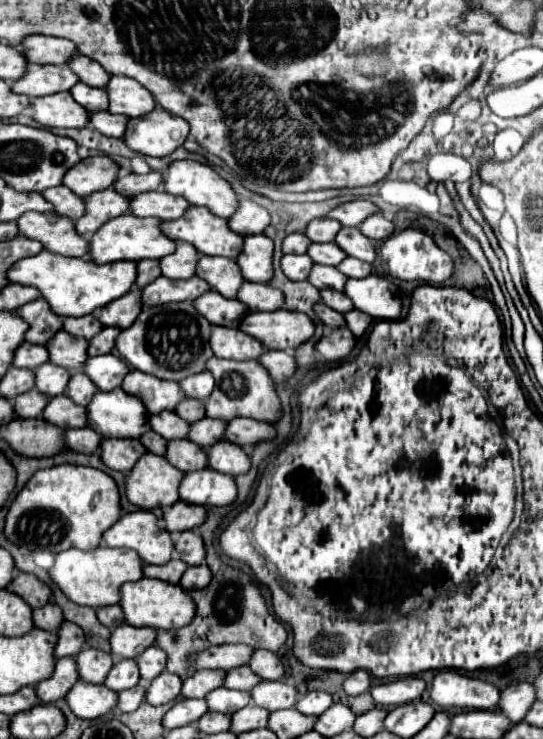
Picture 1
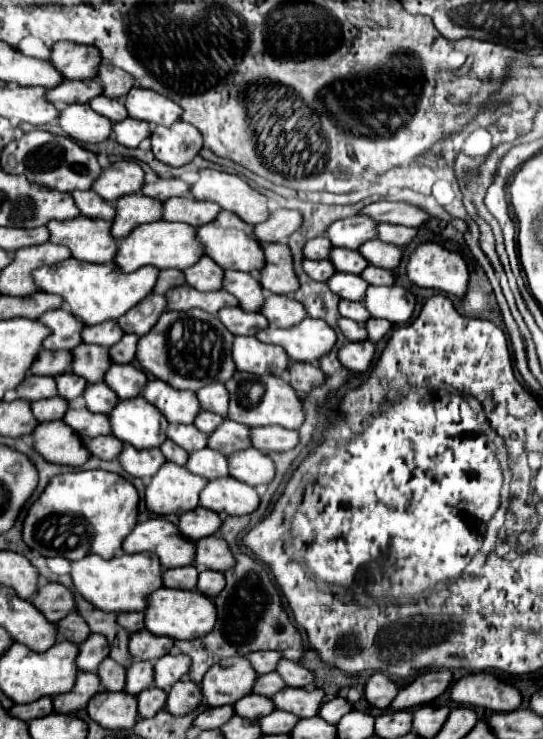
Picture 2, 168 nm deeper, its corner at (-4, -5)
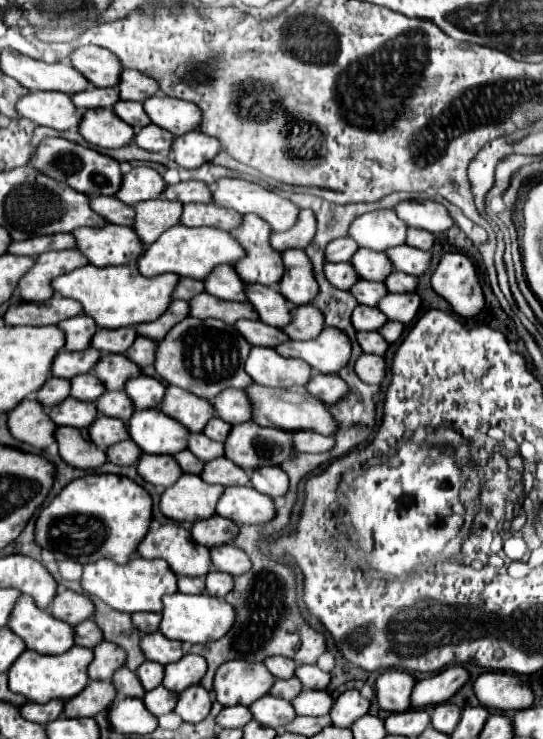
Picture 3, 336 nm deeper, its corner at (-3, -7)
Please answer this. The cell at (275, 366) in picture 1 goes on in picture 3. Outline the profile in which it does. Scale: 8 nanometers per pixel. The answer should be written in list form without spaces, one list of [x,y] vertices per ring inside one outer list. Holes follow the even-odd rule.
[[[314,375],[308,385],[306,385],[308,393],[312,393],[314,397],[318,397],[320,401],[324,401],[326,405],[334,405],[340,399],[344,399],[350,391],[350,387],[346,385],[344,379],[340,379],[338,375]]]

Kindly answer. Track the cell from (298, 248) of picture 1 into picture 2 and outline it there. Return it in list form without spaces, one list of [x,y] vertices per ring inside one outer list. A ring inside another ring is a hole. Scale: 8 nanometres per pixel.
[[[315,237],[309,239],[309,243],[305,243],[303,255],[307,259],[327,259],[329,249],[331,249],[331,241],[327,237]]]

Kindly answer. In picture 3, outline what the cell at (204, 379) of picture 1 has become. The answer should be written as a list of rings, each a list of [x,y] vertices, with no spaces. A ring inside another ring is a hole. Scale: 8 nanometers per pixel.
[[[224,389],[218,397],[214,397],[212,403],[216,407],[216,415],[230,425],[252,419],[252,405],[248,395],[240,389]]]

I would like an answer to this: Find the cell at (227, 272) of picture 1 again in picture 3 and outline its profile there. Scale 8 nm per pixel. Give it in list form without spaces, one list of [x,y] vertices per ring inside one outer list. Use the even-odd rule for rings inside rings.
[[[246,285],[248,301],[254,305],[254,309],[260,313],[260,319],[266,325],[272,327],[284,327],[290,325],[292,319],[292,305],[288,299],[276,289],[266,285]]]

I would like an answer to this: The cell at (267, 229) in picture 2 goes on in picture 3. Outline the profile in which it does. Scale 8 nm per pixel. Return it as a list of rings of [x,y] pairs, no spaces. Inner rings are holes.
[[[302,209],[298,215],[298,223],[284,231],[284,233],[272,233],[270,243],[276,251],[284,249],[304,249],[312,243],[312,237],[316,235],[316,217],[310,209]]]

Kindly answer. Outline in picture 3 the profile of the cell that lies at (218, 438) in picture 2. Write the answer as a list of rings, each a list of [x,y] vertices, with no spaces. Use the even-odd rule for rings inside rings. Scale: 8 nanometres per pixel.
[[[254,421],[234,425],[226,439],[226,457],[246,471],[266,465],[284,465],[296,457],[292,433],[274,427],[260,427]]]

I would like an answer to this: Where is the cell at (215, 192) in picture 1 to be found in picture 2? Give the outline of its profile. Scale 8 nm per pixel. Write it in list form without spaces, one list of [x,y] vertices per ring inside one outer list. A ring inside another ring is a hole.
[[[201,169],[199,179],[191,185],[191,195],[199,201],[217,203],[249,225],[267,219],[267,197],[251,189],[241,177],[225,171]]]

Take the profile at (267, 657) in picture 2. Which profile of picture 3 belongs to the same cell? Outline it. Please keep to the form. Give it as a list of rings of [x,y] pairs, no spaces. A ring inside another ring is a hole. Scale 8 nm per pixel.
[[[268,657],[268,661],[264,661],[264,665],[278,679],[290,679],[290,677],[294,677],[294,671],[296,671],[296,663],[288,657]]]

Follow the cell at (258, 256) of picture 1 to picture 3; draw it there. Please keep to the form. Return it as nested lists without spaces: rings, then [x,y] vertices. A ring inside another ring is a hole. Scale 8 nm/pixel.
[[[288,249],[282,253],[286,273],[278,285],[280,293],[294,305],[310,303],[318,293],[316,279],[312,277],[312,261],[300,249]]]

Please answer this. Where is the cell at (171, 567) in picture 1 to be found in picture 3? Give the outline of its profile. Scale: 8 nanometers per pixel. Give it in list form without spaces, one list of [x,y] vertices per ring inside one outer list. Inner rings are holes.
[[[178,577],[178,589],[180,589],[180,593],[188,593],[188,595],[206,593],[204,579],[200,579],[200,577]]]

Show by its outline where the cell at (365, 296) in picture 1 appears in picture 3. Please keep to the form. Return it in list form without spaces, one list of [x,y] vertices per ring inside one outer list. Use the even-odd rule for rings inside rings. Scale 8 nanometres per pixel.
[[[388,293],[380,303],[378,309],[390,319],[390,321],[400,321],[404,325],[408,325],[418,309],[420,309],[420,297],[418,293],[404,293],[404,295],[394,295]]]

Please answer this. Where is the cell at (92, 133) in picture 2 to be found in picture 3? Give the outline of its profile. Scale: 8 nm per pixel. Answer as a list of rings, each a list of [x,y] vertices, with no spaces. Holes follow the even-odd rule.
[[[88,109],[80,123],[82,137],[102,149],[120,149],[134,141],[134,129],[120,121],[112,109]]]

